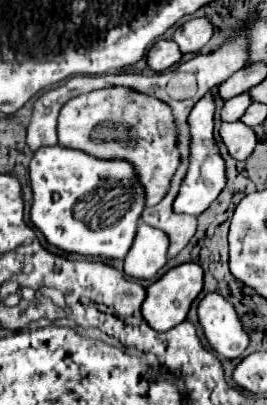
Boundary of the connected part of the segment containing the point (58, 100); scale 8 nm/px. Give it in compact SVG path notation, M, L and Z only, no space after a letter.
M59 88L47 90L45 94L41 94L35 104L33 104L33 116L31 116L31 124L27 128L27 144L29 148L35 152L37 148L45 146L45 144L55 144L57 142L57 116L61 106L73 96L77 96L83 90L71 90L65 88L65 92L57 92Z

